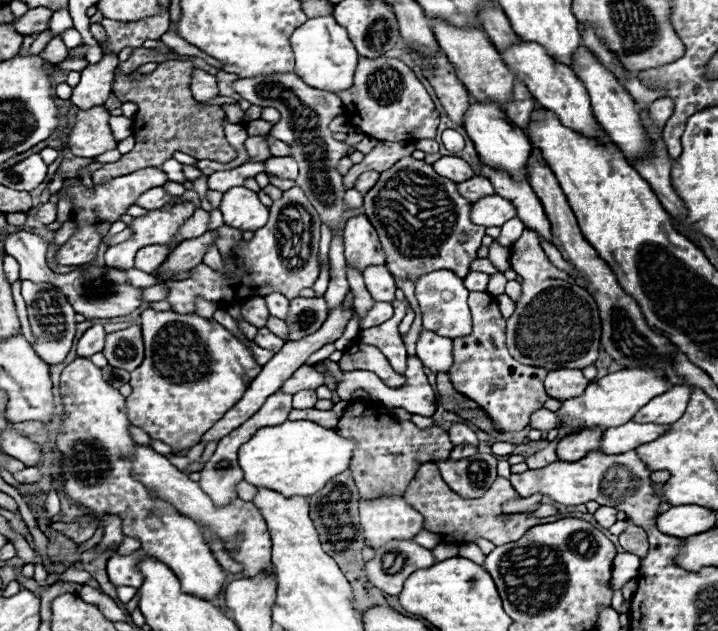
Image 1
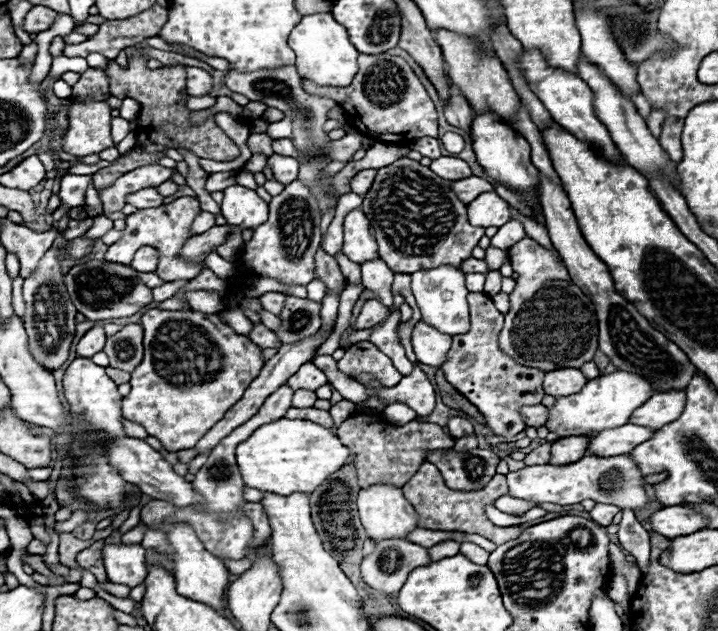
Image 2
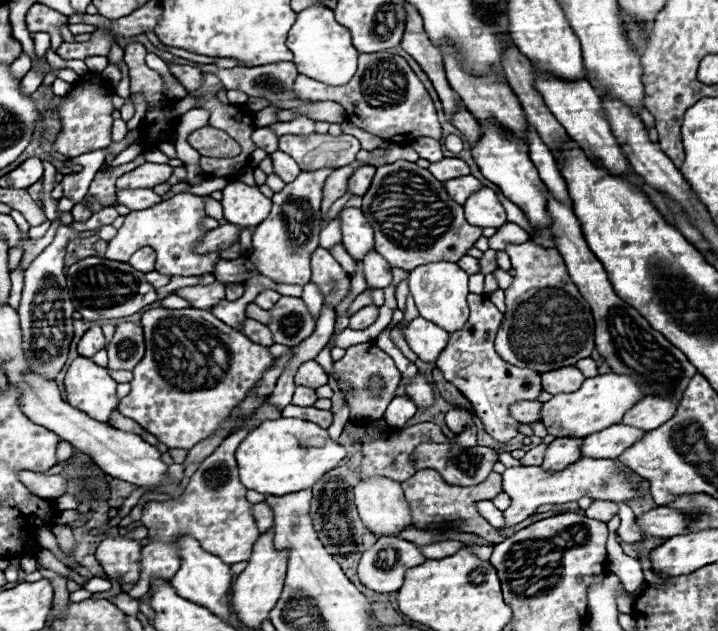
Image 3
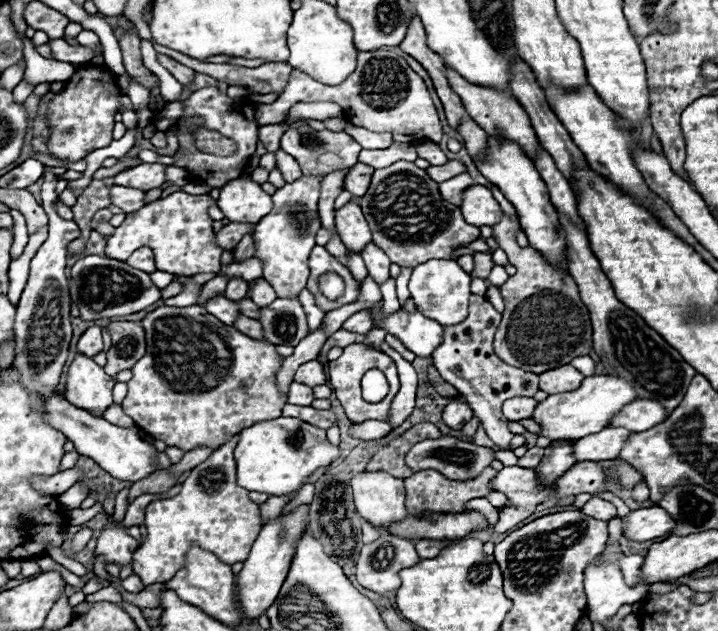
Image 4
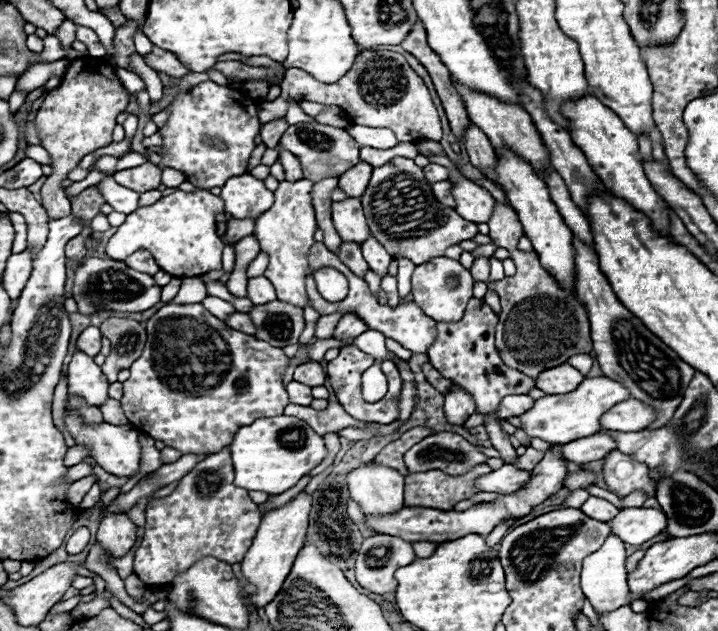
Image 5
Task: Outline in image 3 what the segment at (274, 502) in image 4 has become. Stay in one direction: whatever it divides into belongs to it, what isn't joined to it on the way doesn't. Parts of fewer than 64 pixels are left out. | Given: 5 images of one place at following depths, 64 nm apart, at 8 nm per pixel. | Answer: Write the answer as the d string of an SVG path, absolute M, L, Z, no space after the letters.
M266 502L254 504L254 506L252 506L252 514L254 514L254 518L256 518L256 524L258 524L260 532L266 532L266 530L272 526L272 522L274 522L272 508L270 508Z

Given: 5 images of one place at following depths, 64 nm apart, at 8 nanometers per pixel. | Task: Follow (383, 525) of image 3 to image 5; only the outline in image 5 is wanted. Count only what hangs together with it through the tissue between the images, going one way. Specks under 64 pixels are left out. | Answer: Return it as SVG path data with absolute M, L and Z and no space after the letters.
M370 462L352 470L346 482L364 514L386 514L404 506L404 476L394 468Z

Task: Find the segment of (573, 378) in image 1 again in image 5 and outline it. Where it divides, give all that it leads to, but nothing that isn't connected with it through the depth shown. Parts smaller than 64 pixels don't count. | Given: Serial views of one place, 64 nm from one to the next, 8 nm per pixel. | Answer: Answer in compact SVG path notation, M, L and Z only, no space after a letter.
M560 364L556 368L548 368L546 372L542 372L536 378L536 388L540 388L546 394L552 394L552 392L570 392L582 380L584 380L584 376L576 368L572 368L570 364Z

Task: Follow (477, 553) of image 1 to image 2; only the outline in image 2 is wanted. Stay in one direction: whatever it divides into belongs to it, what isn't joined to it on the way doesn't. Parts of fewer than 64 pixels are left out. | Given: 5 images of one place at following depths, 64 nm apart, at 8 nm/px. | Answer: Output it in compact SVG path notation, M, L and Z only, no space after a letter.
M465 542L460 545L460 553L472 562L480 565L487 564L490 553L476 544Z

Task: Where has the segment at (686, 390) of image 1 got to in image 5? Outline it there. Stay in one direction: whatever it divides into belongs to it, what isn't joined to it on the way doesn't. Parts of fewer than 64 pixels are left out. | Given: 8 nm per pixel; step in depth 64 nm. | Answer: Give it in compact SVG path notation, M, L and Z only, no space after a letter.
M628 398L612 406L602 416L602 428L604 430L616 430L616 432L638 432L644 430L646 424L654 420L654 410L640 400Z

